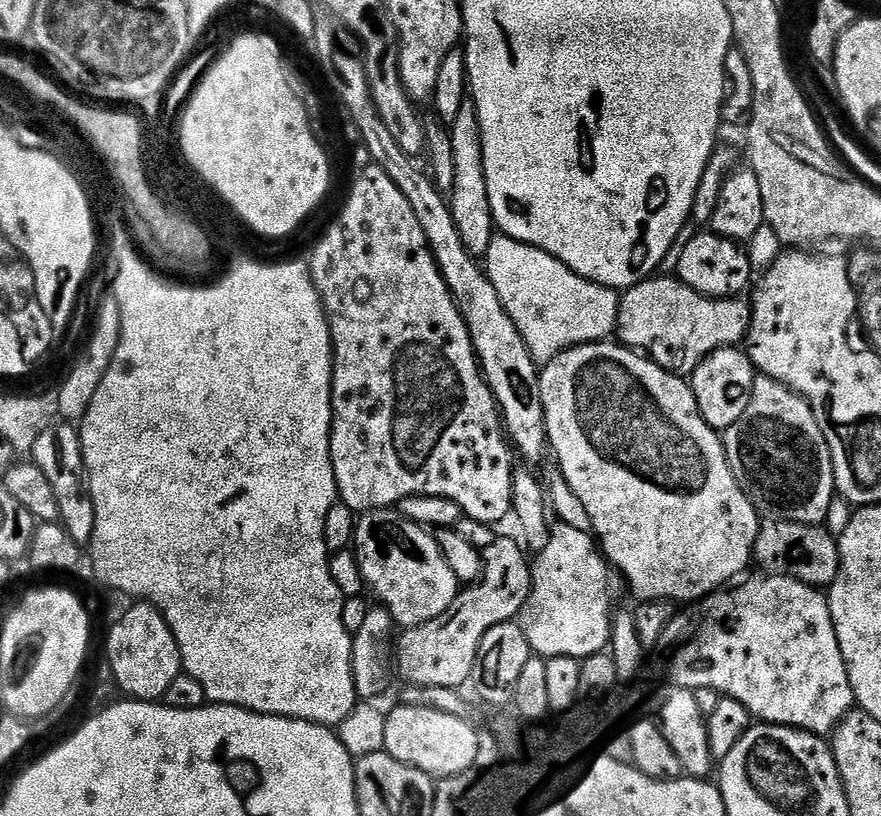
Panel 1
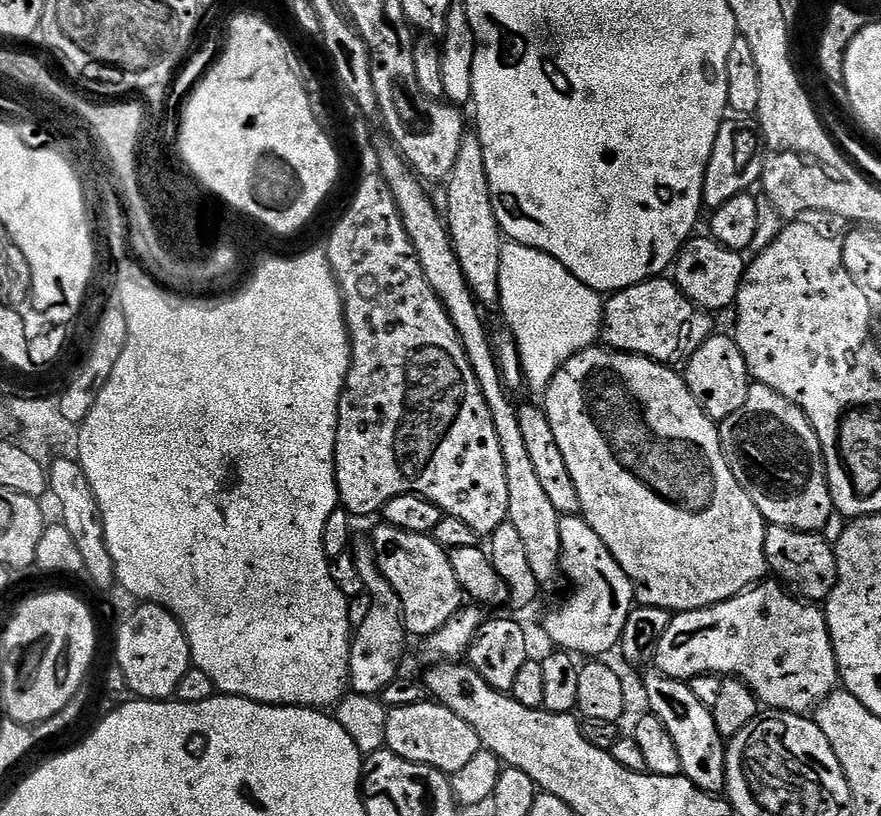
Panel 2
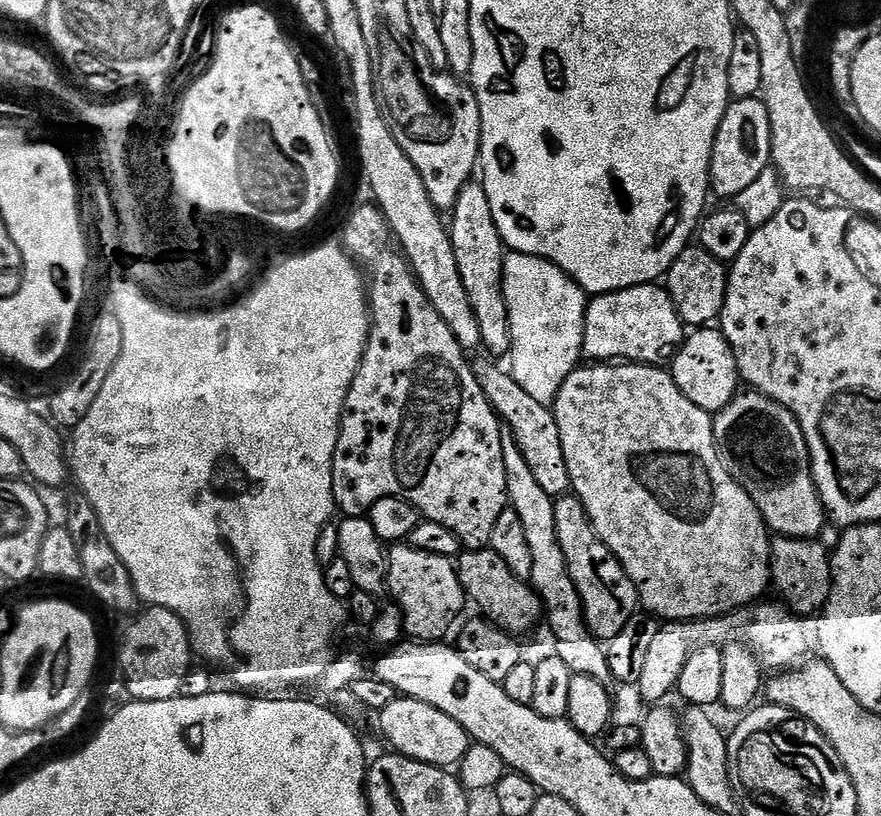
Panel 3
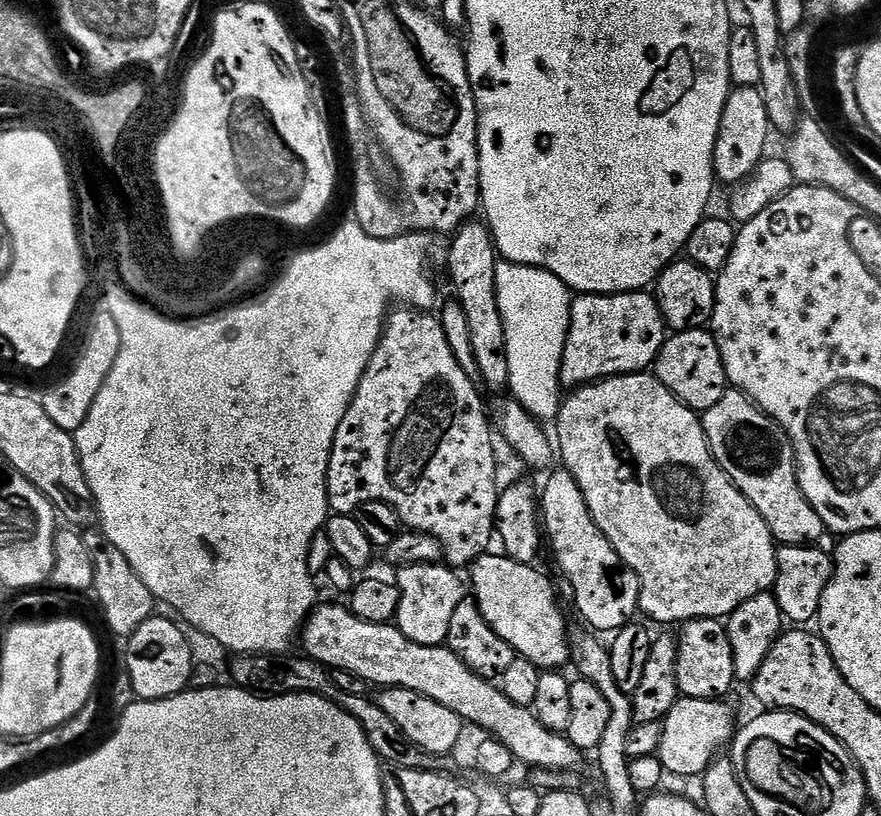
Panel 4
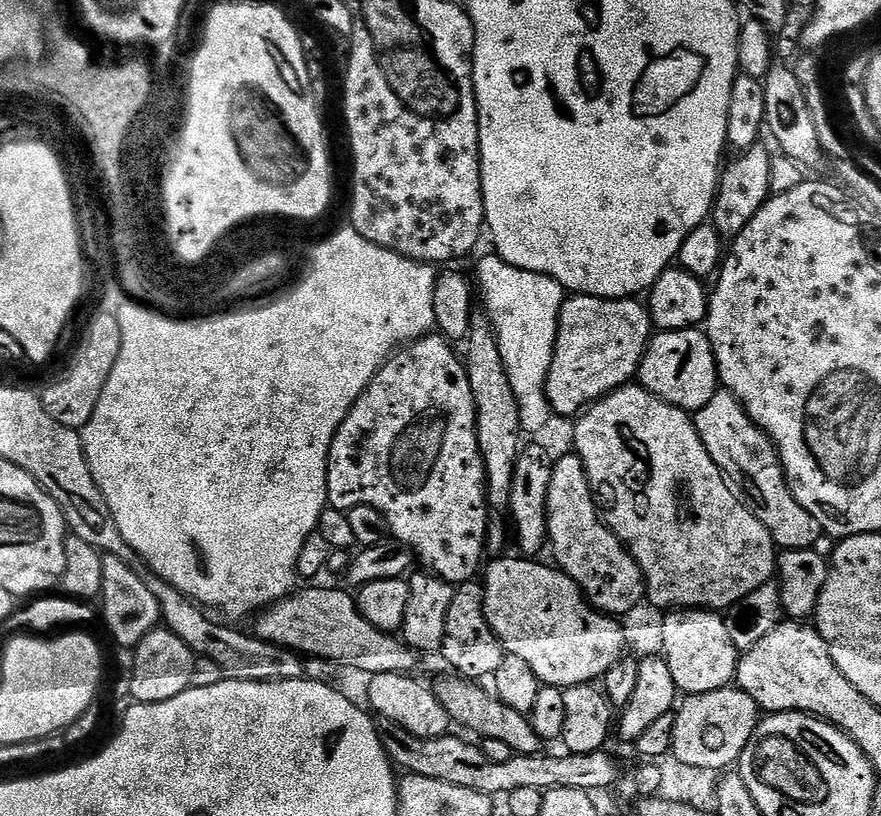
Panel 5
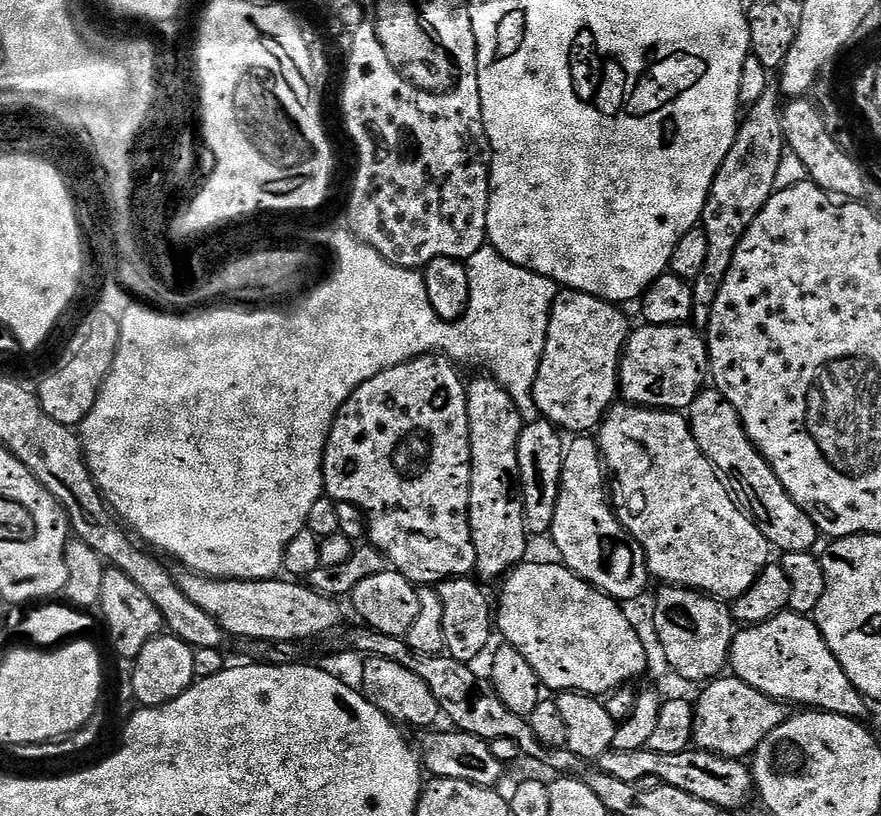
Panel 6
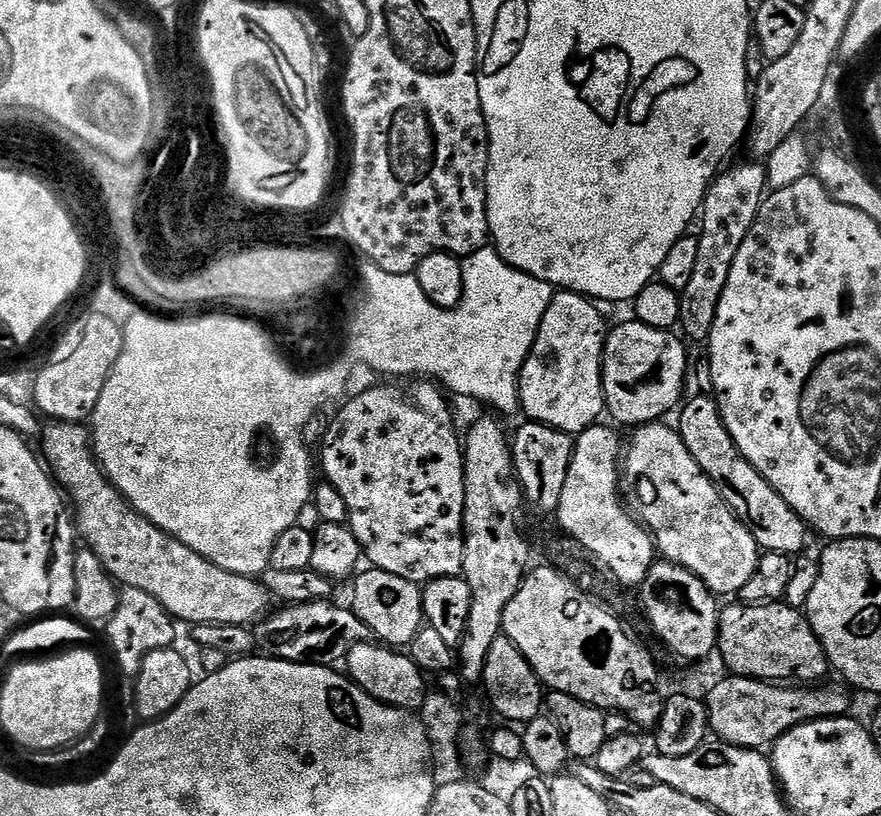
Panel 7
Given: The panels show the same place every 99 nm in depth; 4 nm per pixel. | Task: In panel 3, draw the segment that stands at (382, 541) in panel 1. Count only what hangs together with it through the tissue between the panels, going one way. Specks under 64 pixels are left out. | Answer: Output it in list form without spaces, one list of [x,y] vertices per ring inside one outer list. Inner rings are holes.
[[[407,542],[391,545],[386,555],[387,591],[403,613],[403,631],[416,642],[443,641],[452,623],[461,619],[460,611],[466,605],[457,565],[438,554],[426,554]]]

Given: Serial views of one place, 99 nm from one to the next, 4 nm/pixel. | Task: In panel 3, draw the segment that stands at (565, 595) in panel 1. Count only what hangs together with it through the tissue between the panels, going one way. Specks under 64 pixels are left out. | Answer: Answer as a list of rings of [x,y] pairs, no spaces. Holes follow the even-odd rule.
[[[575,495],[562,496],[555,501],[554,526],[558,530],[558,542],[562,542],[562,554],[566,554],[570,578],[574,578],[574,586],[578,586],[578,594],[582,598],[584,620],[597,640],[609,642],[638,612],[634,582],[630,582],[616,555],[600,541],[582,502]]]

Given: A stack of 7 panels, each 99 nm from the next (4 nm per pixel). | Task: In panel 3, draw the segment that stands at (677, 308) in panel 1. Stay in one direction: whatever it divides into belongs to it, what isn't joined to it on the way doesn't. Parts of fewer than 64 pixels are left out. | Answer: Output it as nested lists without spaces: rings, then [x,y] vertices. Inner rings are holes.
[[[659,283],[596,294],[589,299],[584,319],[584,356],[589,361],[660,366],[671,361],[685,339],[686,326],[674,310],[667,287]]]

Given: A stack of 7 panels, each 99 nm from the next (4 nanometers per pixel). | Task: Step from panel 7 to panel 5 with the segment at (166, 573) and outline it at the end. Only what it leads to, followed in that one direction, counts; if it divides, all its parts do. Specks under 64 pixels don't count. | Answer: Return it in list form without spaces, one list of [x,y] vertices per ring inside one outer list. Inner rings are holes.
[[[304,586],[293,591],[291,596],[286,596],[276,603],[268,605],[255,617],[255,635],[260,639],[277,644],[291,652],[303,654],[305,657],[320,657],[326,660],[336,660],[343,664],[353,664],[361,670],[368,670],[373,674],[378,672],[407,672],[415,673],[417,653],[404,643],[403,639],[395,635],[378,630],[362,618],[362,614],[356,609],[356,602],[351,591],[343,592],[340,588],[312,588],[316,586]]]

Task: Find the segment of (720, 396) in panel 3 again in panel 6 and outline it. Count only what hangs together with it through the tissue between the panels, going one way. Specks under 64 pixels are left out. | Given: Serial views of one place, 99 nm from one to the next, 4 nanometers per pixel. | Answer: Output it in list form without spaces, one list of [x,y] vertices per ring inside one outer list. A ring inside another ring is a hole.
[[[644,324],[624,343],[618,392],[637,408],[687,410],[705,387],[709,372],[708,346],[699,331],[688,324]]]

